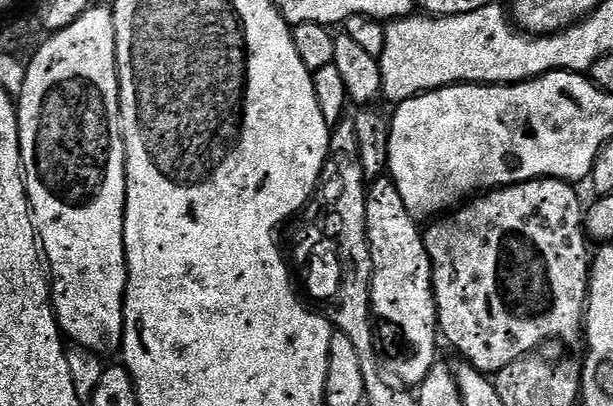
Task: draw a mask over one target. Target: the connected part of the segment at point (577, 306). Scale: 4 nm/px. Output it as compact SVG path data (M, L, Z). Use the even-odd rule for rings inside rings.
M529 180L523 184L509 184L506 188L495 188L485 194L479 194L469 202L453 209L449 214L435 219L434 224L424 232L430 273L434 283L434 301L438 307L438 326L441 335L459 352L461 359L470 364L477 372L493 374L504 366L516 362L522 356L528 356L539 351L541 344L549 340L563 340L570 344L581 337L584 332L584 317L586 315L586 298L590 286L591 253L586 253L588 243L587 231L584 227L584 205L578 197L573 183L564 180Z

